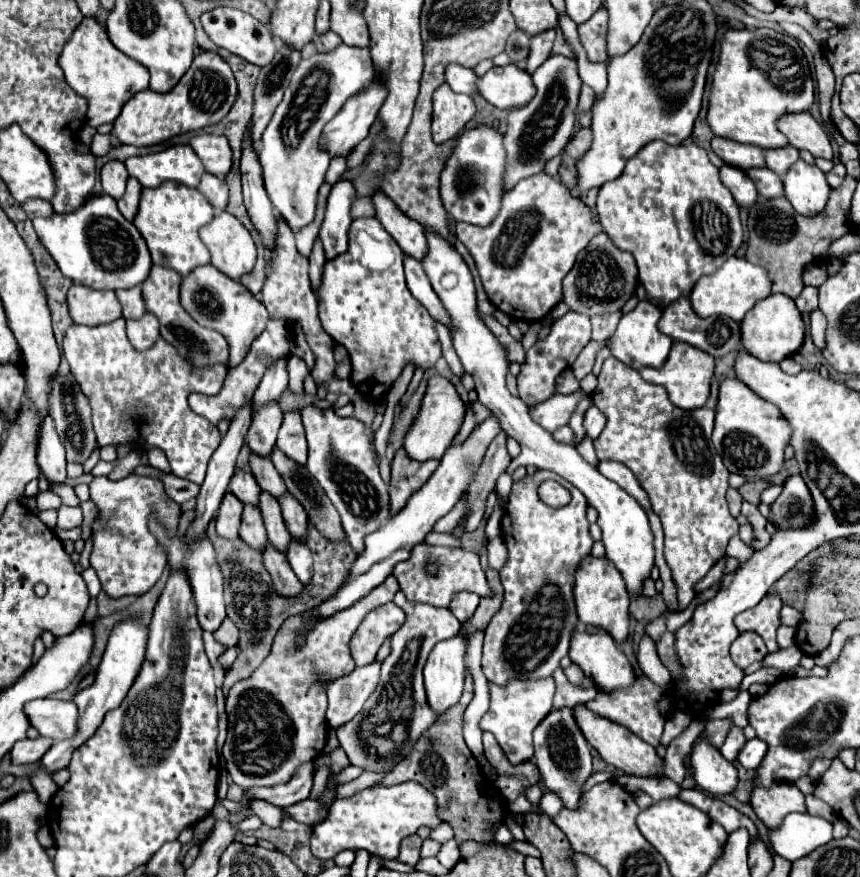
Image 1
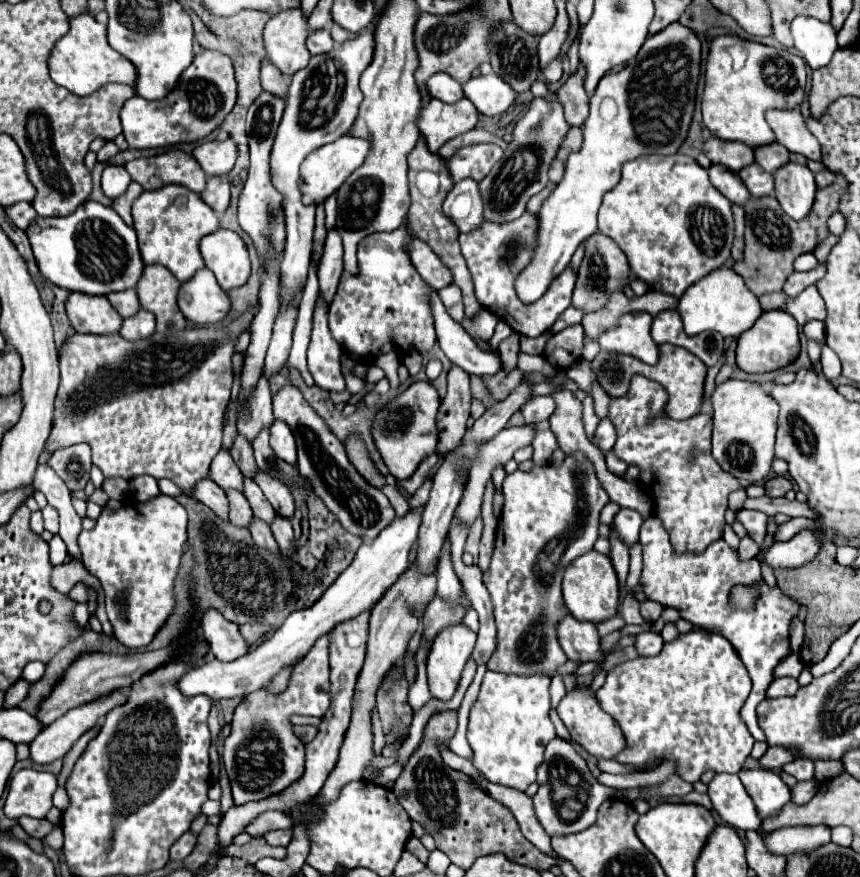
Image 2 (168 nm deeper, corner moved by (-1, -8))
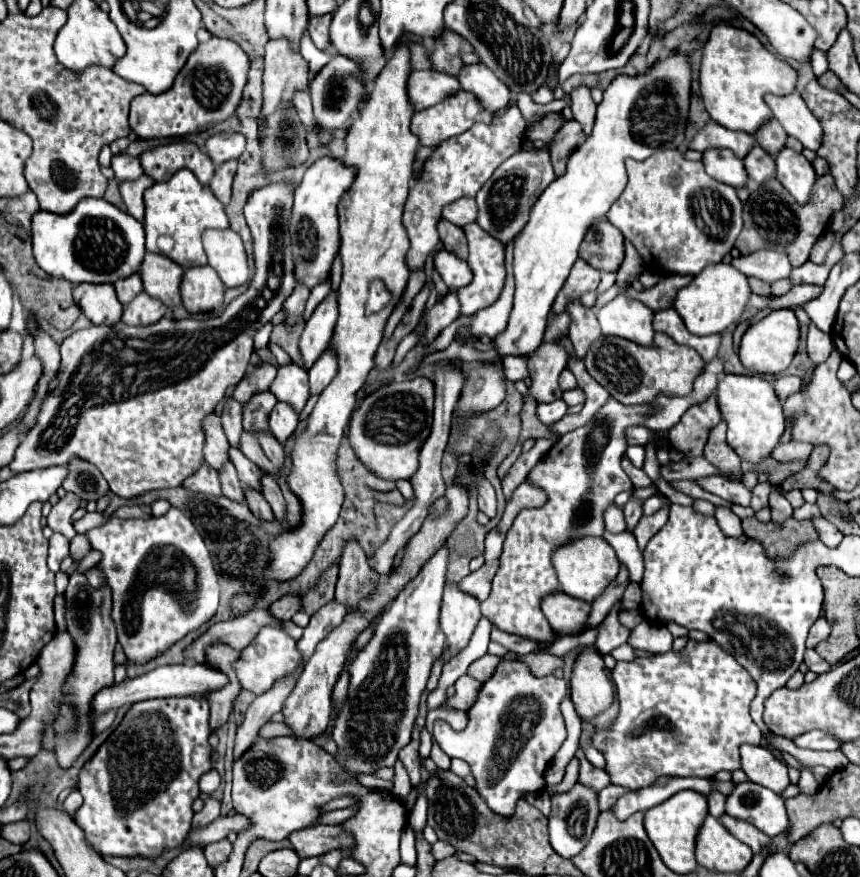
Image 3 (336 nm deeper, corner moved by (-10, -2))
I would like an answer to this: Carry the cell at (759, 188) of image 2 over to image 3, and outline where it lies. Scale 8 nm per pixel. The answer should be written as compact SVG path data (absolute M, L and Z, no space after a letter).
M755 146L755 150L751 150L751 154L743 158L743 162L749 178L757 184L765 184L767 180L775 178L775 158L761 150L761 146Z

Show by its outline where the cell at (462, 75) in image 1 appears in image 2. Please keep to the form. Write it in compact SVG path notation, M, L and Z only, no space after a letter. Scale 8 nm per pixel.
M438 74L438 76L432 76L430 80L426 80L426 90L428 90L430 98L442 100L446 104L454 104L460 98L464 98L462 86L448 74Z

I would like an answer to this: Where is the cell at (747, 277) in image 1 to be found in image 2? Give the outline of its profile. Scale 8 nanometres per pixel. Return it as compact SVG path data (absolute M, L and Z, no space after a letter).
M724 266L716 268L714 272L710 272L702 280L694 282L682 294L676 310L682 318L682 324L684 324L684 330L688 336L696 336L700 332L714 330L714 332L728 336L728 338L738 338L742 332L750 330L754 326L754 322L760 318L760 314L764 312L760 308L758 298L746 288L742 278L734 270L724 268Z

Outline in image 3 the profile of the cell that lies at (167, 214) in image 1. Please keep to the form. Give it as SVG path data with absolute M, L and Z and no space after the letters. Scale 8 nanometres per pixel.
M179 170L179 174L171 176L167 182L153 184L145 190L145 236L147 236L147 252L159 252L157 238L161 234L171 236L175 240L169 258L183 268L205 266L207 256L201 244L201 234L205 228L229 228L225 208L215 198L209 186L203 186L191 170Z

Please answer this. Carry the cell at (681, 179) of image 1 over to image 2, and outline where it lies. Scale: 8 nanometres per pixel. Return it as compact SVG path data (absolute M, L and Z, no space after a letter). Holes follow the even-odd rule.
M648 154L622 166L622 180L602 200L598 230L622 248L638 278L680 298L690 284L730 258L734 218L730 200L712 188L708 172L694 158ZM692 236L700 236L700 248Z

